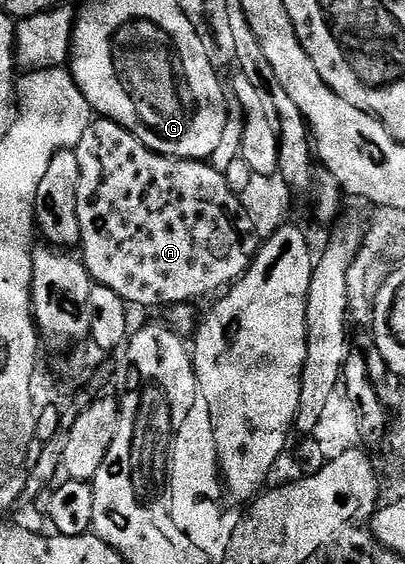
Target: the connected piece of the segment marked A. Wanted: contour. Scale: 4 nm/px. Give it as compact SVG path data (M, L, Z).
M102 118L92 119L91 125L81 134L81 142L74 147L77 165L80 166L80 181L77 185L77 219L80 223L81 259L87 267L92 281L101 286L109 286L128 306L135 304L139 308L163 308L173 304L195 302L198 296L207 296L210 292L218 293L239 279L247 271L255 253L259 251L260 237L255 234L253 222L247 217L242 199L226 185L224 173L211 168L210 163L201 160L182 160L172 156L162 156L149 150L129 130L117 122Z

